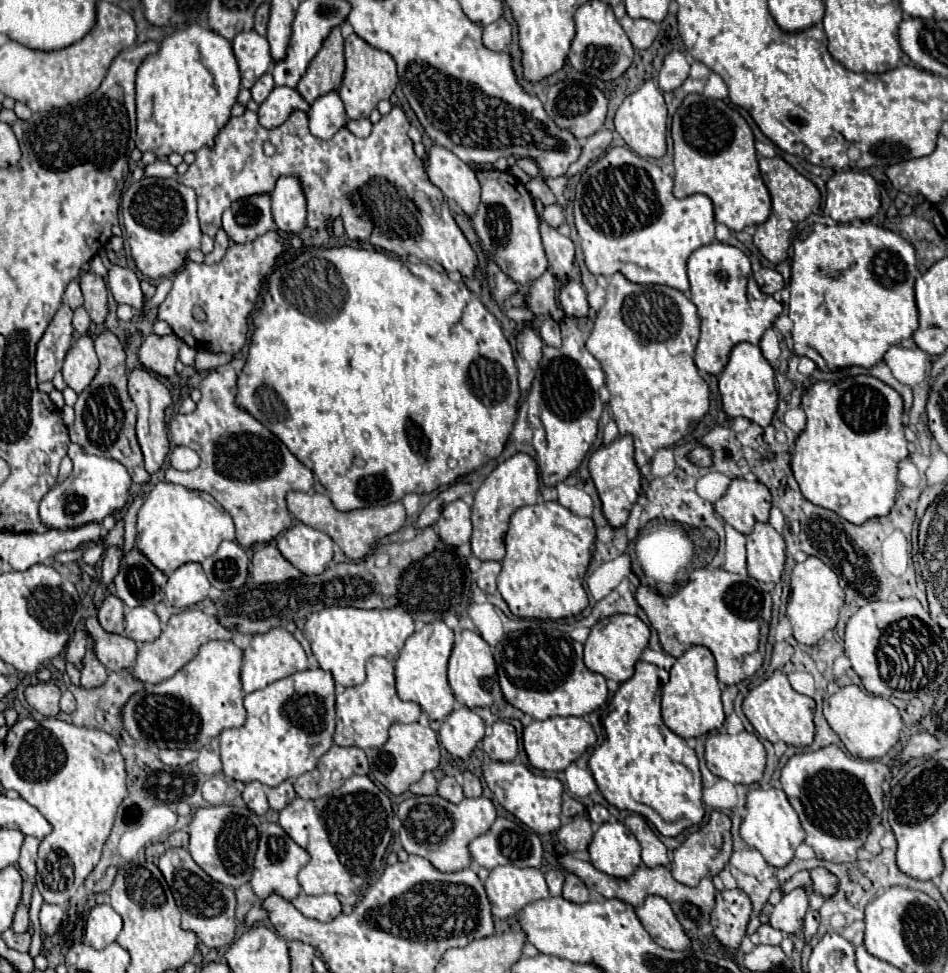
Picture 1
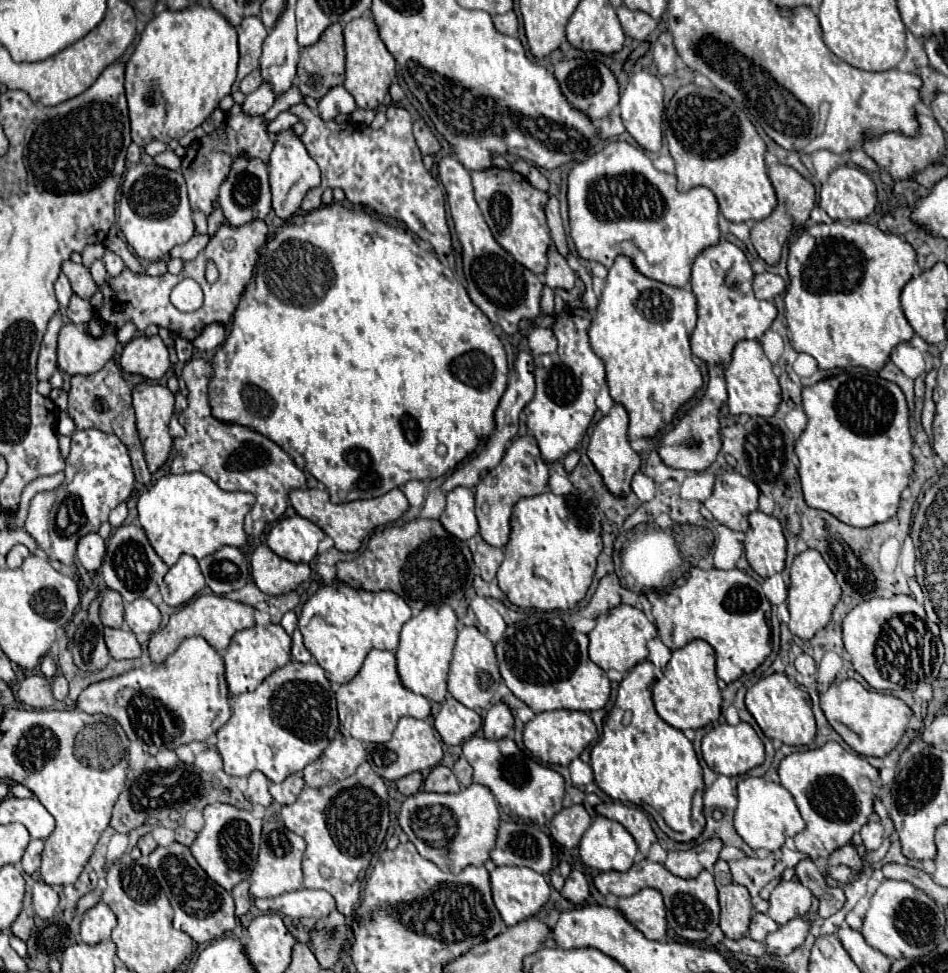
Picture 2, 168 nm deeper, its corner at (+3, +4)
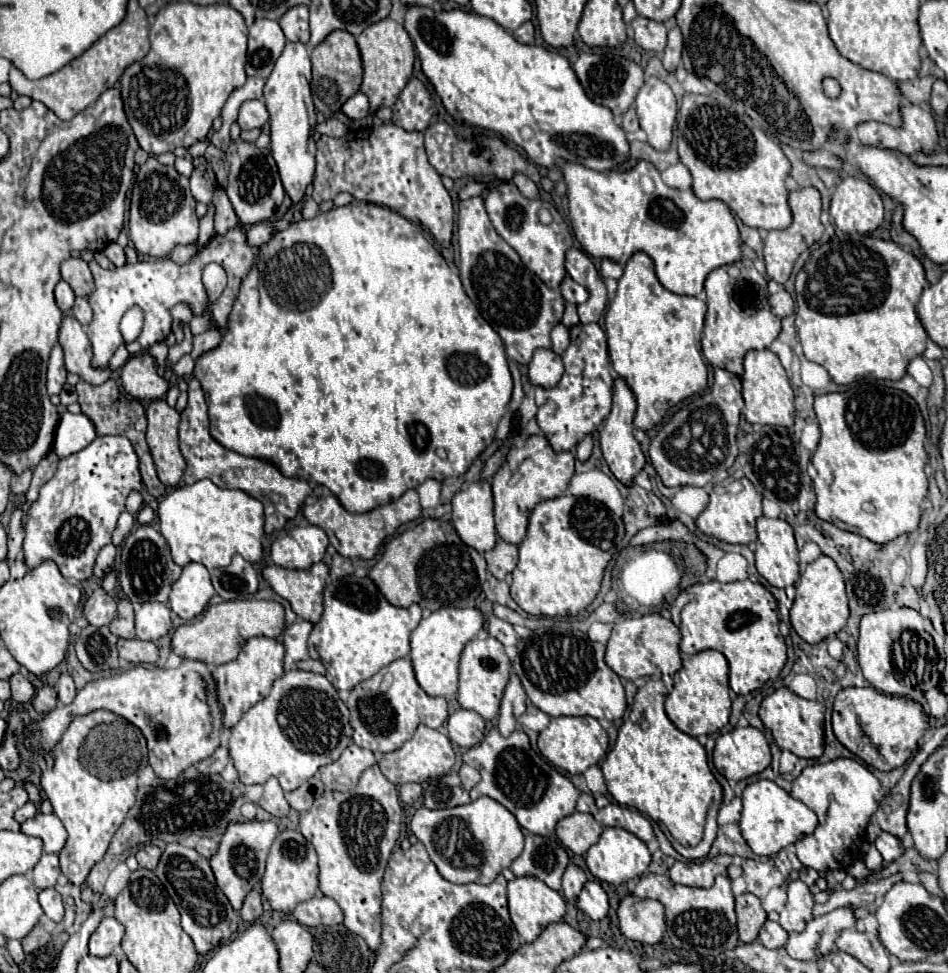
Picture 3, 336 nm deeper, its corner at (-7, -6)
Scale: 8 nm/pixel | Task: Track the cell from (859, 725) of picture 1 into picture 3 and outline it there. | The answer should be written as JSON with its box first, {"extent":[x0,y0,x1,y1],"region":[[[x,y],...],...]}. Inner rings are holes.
{"extent":[833,688,929,770],"region":[[[843,688],[833,704],[833,732],[837,740],[877,770],[903,766],[929,730],[929,718],[915,700],[887,696],[875,688]]]}

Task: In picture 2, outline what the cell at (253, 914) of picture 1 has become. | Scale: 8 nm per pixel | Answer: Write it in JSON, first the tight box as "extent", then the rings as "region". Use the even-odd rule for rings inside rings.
{"extent":[255,888,335,920],"region":[[[301,888],[297,892],[287,892],[275,898],[255,900],[261,912],[279,912],[297,920],[303,918],[327,918],[335,910],[335,898],[323,890]]]}

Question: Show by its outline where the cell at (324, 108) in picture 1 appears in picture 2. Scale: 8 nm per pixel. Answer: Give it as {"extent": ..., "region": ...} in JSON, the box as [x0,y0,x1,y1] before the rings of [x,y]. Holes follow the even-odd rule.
{"extent":[317,86,357,122],"region":[[[335,86],[319,100],[317,110],[319,110],[319,116],[325,122],[329,122],[329,120],[335,120],[335,116],[339,116],[339,114],[355,112],[355,108],[357,108],[355,98],[343,86]]]}

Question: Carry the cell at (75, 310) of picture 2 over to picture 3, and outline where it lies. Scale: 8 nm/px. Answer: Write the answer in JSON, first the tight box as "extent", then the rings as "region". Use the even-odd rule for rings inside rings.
{"extent":[73,298,93,326],"region":[[[77,298],[77,300],[75,300],[73,314],[75,314],[75,318],[77,318],[83,326],[87,326],[87,324],[93,320],[93,312],[91,312],[91,306],[89,306],[87,298]]]}

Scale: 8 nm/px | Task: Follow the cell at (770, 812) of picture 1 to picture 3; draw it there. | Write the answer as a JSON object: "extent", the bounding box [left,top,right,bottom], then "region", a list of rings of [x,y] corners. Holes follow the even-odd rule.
{"extent":[741,780,817,856],"region":[[[757,780],[743,790],[743,812],[741,812],[741,834],[757,856],[775,856],[779,850],[795,844],[803,836],[811,836],[817,828],[817,816],[803,802],[791,798],[783,788],[771,780]]]}

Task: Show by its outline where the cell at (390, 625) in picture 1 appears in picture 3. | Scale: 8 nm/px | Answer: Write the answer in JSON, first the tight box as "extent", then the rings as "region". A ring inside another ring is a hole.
{"extent":[309,576,421,690],"region":[[[345,576],[341,580],[327,584],[323,598],[323,616],[315,624],[309,636],[309,646],[317,650],[323,666],[327,668],[327,674],[331,676],[333,686],[337,690],[353,690],[359,682],[371,678],[389,662],[409,656],[409,636],[417,628],[419,620],[421,620],[421,608],[417,604],[411,604],[409,608],[397,608],[385,600],[385,596],[377,590],[377,586],[369,578]]]}

